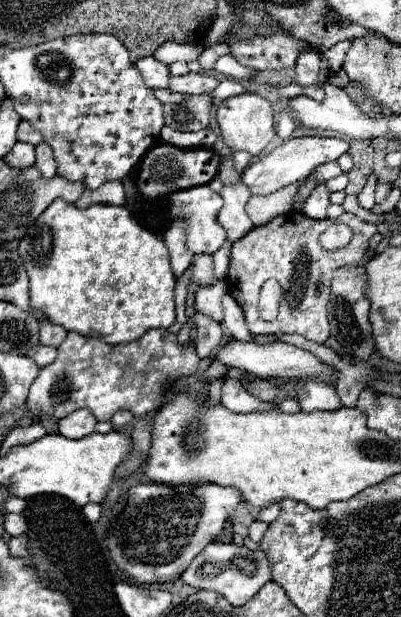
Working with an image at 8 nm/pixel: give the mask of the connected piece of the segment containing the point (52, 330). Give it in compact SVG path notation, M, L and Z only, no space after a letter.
M48 318L40 320L40 344L48 346L60 346L66 338L66 330L58 324L52 324Z

